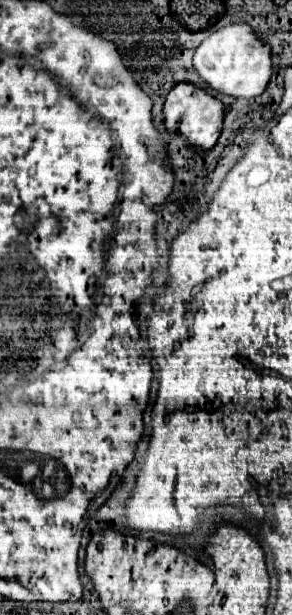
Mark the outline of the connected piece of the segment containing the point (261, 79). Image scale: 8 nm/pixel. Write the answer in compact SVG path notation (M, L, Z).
M228 24L210 34L198 46L194 54L194 68L210 88L236 98L254 98L266 90L272 78L272 50L256 36L256 30L250 24Z

